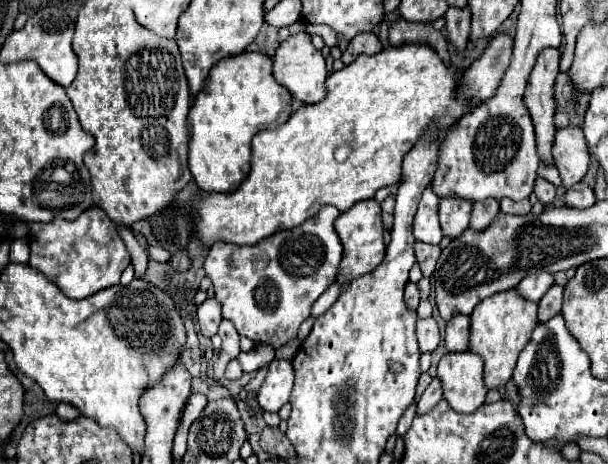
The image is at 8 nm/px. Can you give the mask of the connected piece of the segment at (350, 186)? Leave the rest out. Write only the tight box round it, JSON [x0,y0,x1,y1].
[195,45,465,245]

